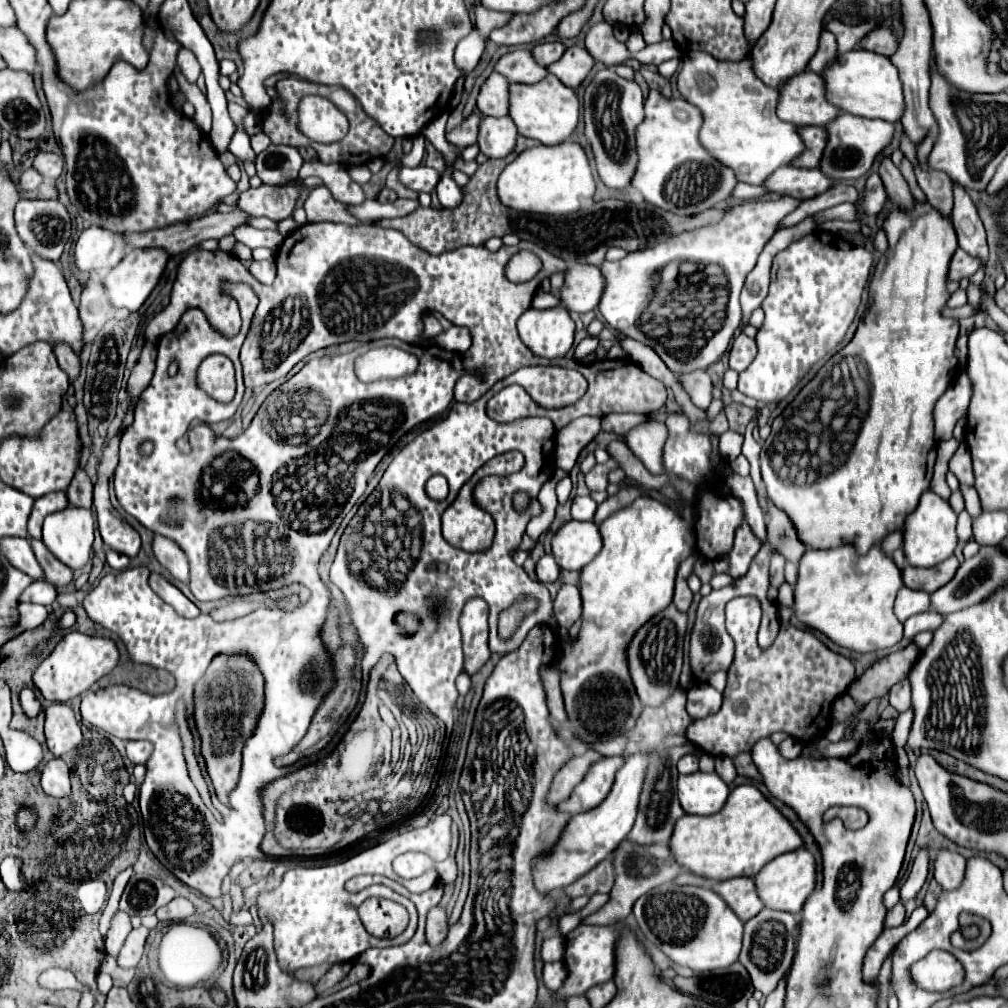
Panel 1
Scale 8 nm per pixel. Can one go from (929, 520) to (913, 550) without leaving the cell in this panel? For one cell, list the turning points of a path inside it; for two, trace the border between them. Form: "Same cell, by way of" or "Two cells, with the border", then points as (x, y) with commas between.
Same cell, by way of (913, 533)

